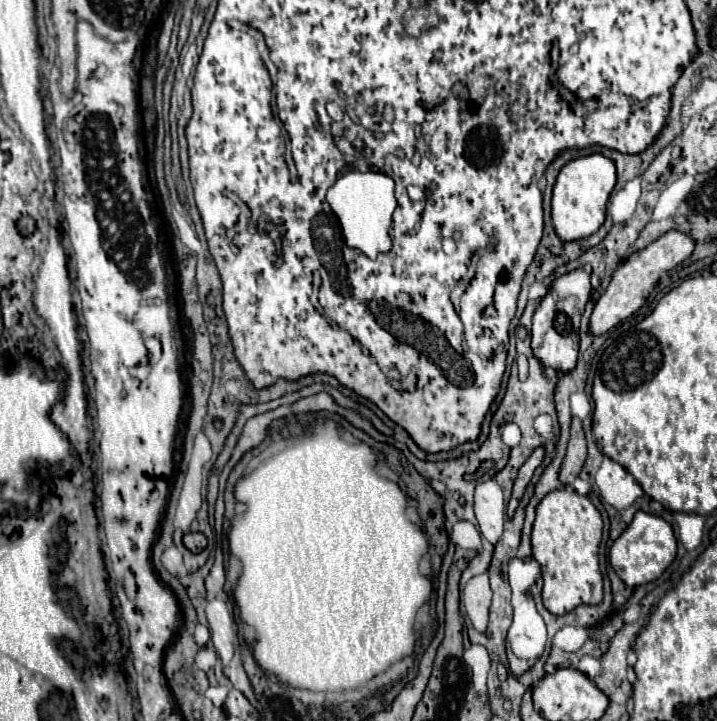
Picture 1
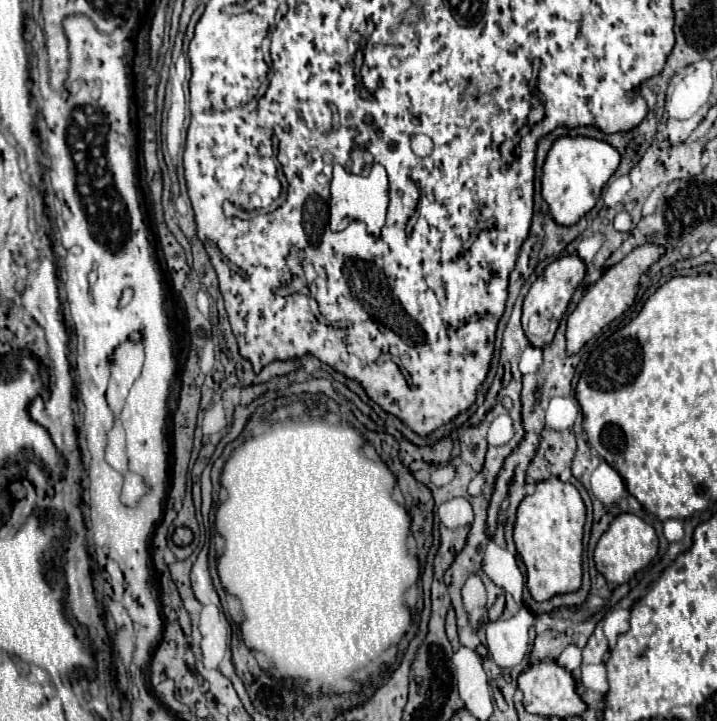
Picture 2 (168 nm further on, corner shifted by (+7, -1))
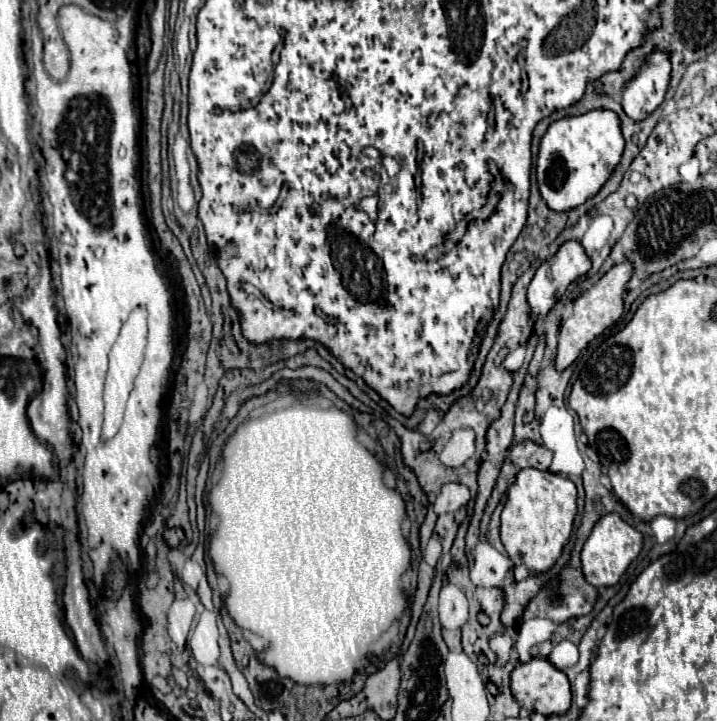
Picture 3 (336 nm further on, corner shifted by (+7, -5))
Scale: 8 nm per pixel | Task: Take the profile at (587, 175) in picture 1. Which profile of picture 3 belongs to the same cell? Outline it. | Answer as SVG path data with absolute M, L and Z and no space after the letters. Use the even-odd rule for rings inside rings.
M593 109L583 115L571 115L553 121L547 127L545 135L541 137L541 147L537 157L537 183L541 197L545 199L545 203L549 203L549 207L553 207L553 211L569 211L569 207L577 207L585 203L611 177L613 169L617 167L623 155L623 147L625 147L625 139L621 133L621 121L619 115L611 109Z

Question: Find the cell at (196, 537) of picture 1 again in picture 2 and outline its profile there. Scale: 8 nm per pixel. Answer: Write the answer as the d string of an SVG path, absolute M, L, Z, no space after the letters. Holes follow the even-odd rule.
M187 527L175 529L175 533L173 533L173 543L175 543L175 545L179 545L179 547L187 547L191 541L193 541L193 533L191 533L191 529L187 529Z

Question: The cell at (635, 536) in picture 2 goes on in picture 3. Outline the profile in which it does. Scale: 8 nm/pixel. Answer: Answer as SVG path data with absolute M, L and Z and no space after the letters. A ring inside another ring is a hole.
M617 513L603 515L593 525L593 531L581 549L581 567L583 567L585 581L591 583L593 587L615 585L619 577L625 573L625 569L629 567L629 563L639 555L641 547L643 547L643 535L637 529L633 529Z

